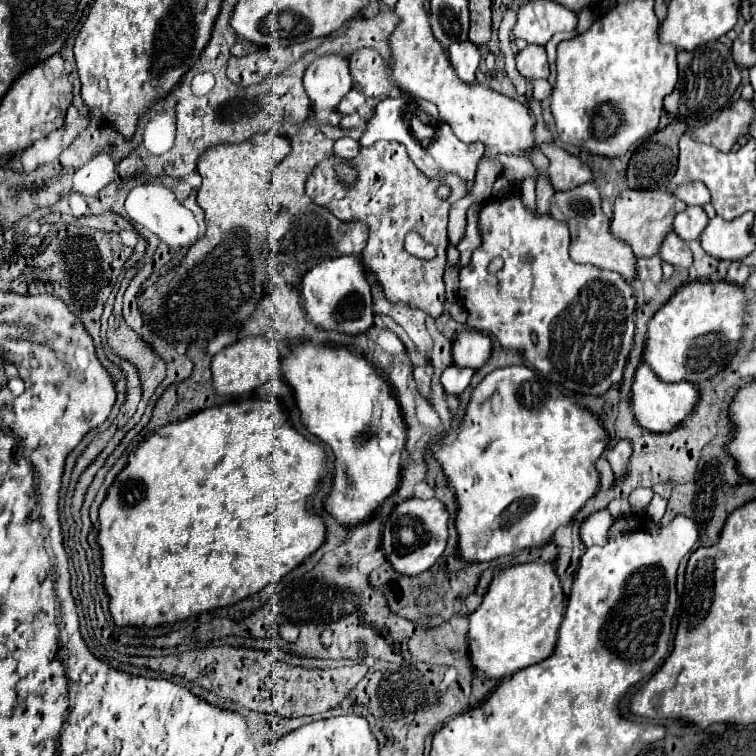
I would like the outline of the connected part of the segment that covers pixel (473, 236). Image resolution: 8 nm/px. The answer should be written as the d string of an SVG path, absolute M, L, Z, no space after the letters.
M474 203L468 209L468 225L466 225L466 235L464 239L458 243L460 249L460 267L466 265L466 261L470 261L472 251L480 245L480 229L478 229L478 213L482 209L482 203Z

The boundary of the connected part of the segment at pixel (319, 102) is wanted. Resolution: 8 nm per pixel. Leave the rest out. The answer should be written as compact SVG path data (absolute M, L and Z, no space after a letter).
M330 53L314 59L304 73L304 89L314 101L314 109L336 109L352 89L350 57Z

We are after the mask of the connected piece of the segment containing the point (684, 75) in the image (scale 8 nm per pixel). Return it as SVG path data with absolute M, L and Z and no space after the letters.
M710 41L694 51L678 53L678 83L674 91L664 99L664 107L668 113L684 119L688 127L696 127L698 123L714 117L722 109L726 109L732 101L734 91L740 85L740 69L732 59L730 47L720 41Z

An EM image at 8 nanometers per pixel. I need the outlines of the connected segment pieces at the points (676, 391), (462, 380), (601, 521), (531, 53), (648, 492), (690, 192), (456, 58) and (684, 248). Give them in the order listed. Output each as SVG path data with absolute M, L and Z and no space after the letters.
M642 363L636 369L634 383L632 383L630 405L632 405L634 417L636 417L636 421L638 421L640 427L644 427L644 429L648 429L652 433L668 433L674 427L678 427L692 413L696 401L698 401L698 389L696 389L696 385L692 385L688 381L664 383L664 381L660 381L654 375L654 371L646 363Z
M450 365L450 367L446 367L444 373L442 373L442 387L444 387L446 393L460 395L460 393L468 387L472 375L474 375L474 371L468 369L468 367Z
M596 511L592 513L590 517L584 519L584 523L580 525L580 537L584 541L586 547L592 547L592 545L602 545L606 543L608 539L608 529L612 527L614 519L608 511Z
M526 45L522 51L518 51L516 63L518 63L518 71L530 81L536 81L542 77L546 79L550 75L544 45Z
M638 487L629 496L632 513L644 512L654 493L650 488Z
M694 181L694 183L682 183L676 189L678 199L686 201L686 205L706 205L710 201L710 193L704 183Z
M470 39L466 41L456 41L448 47L448 57L452 67L456 69L458 77L462 77L464 81L474 81L474 73L478 69L480 63L480 49L478 45L474 45Z
M670 231L664 237L658 255L660 255L662 261L670 263L676 269L682 269L682 267L690 267L692 265L692 251L690 251L688 243L682 241L674 231Z

